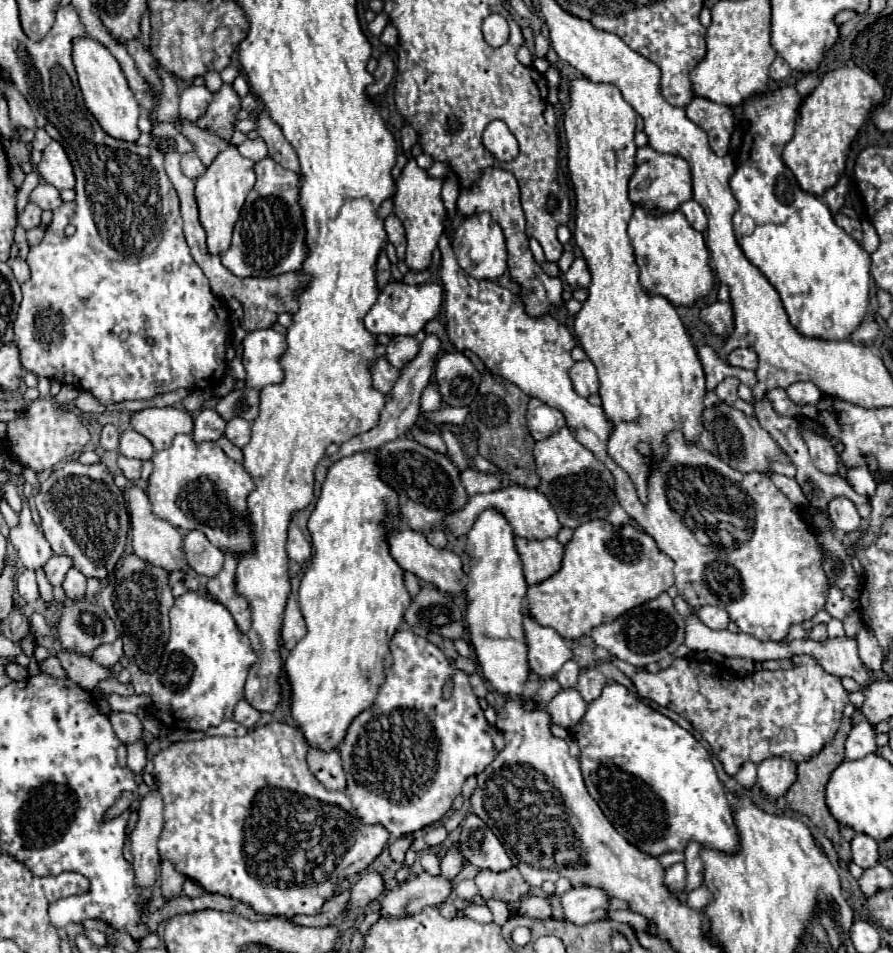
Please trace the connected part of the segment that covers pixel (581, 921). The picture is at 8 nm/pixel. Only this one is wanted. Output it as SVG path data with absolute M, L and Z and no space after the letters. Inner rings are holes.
M593 887L571 889L559 899L565 919L575 925L587 925L591 921L603 919L609 903L609 895L603 889L593 889Z

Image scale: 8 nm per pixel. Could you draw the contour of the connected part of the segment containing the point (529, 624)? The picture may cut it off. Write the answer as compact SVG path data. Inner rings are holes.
M523 609L523 629L531 671L551 679L561 665L573 657L569 643L565 643L565 639L553 627L541 627L535 619L531 619L527 609Z

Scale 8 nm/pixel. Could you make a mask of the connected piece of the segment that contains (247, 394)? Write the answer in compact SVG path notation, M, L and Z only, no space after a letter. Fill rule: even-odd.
M235 389L227 397L221 397L215 411L225 419L241 417L253 421L259 415L259 391L257 389Z

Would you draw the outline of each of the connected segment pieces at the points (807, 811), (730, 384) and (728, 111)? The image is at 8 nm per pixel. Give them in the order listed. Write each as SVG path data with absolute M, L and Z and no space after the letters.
M843 717L841 727L839 727L839 731L837 731L833 743L827 745L819 755L815 755L815 757L811 757L809 761L803 761L803 763L797 765L797 781L793 783L793 787L791 787L791 789L787 791L787 795L785 795L793 811L799 811L799 813L807 815L819 829L825 831L827 839L833 843L835 851L839 853L839 859L845 861L845 863L851 861L851 849L849 849L849 843L847 843L847 841L841 837L841 833L839 833L839 823L833 819L833 815L829 813L829 809L827 809L827 805L825 805L825 785L827 785L831 773L835 771L835 767L837 767L839 763L843 763L843 759L845 759L845 739L847 739L851 727L853 727L851 719L849 719L849 717Z
M725 377L717 387L715 387L715 393L721 401L741 409L745 415L753 415L755 409L753 409L753 403L749 401L743 401L739 395L737 395L737 387L739 387L739 379L737 377Z
M693 97L691 105L687 105L685 111L687 117L707 133L711 151L719 157L727 155L731 131L735 125L733 109L727 105L713 103L705 97Z

